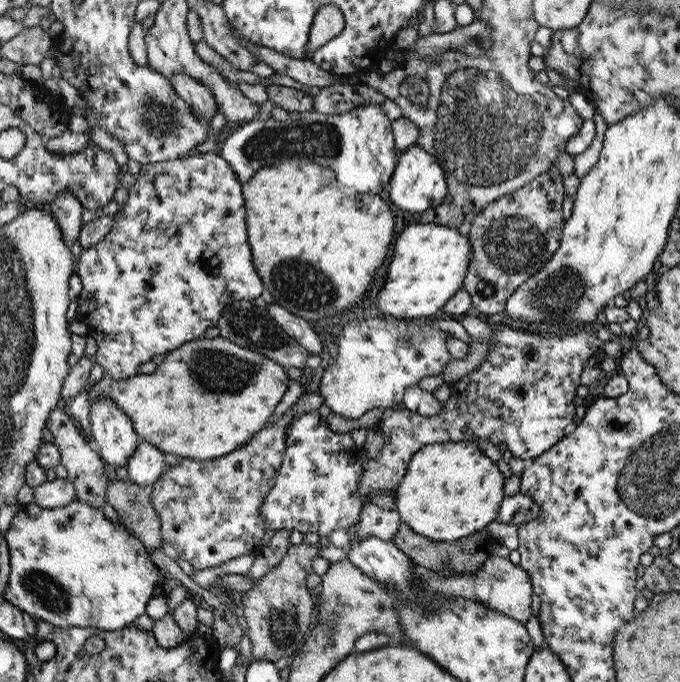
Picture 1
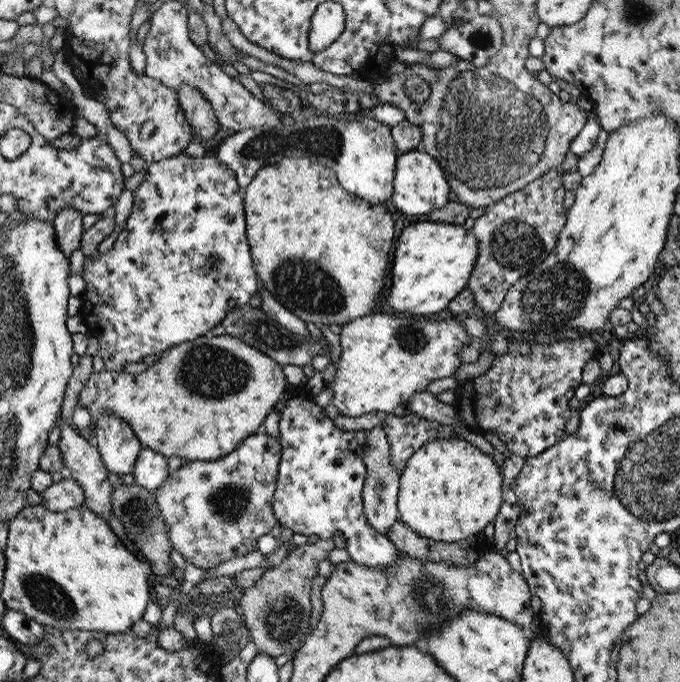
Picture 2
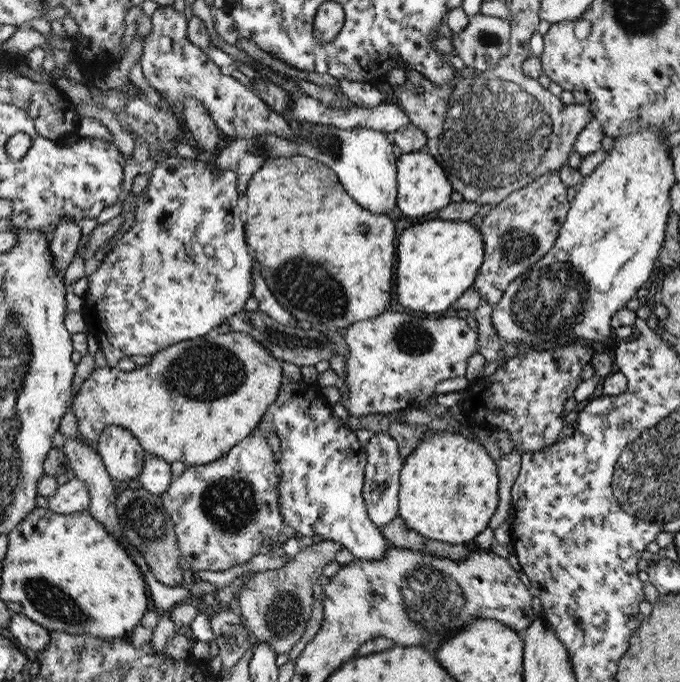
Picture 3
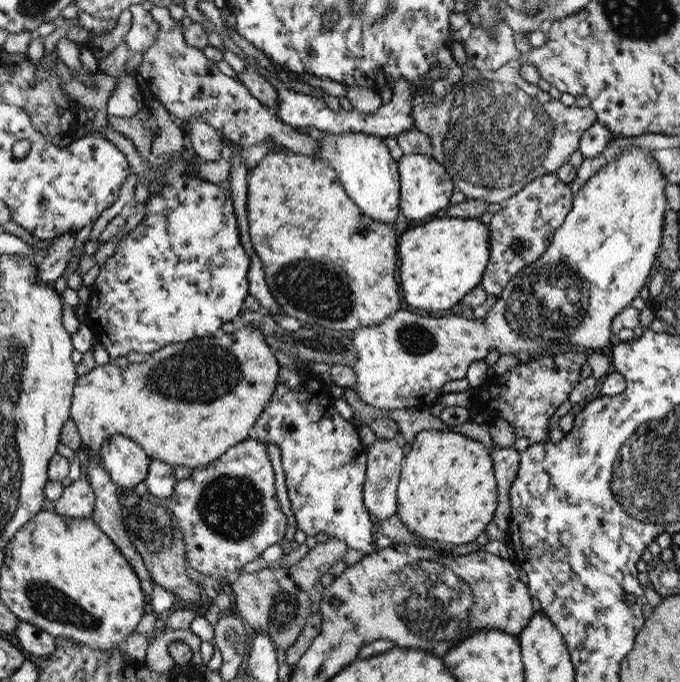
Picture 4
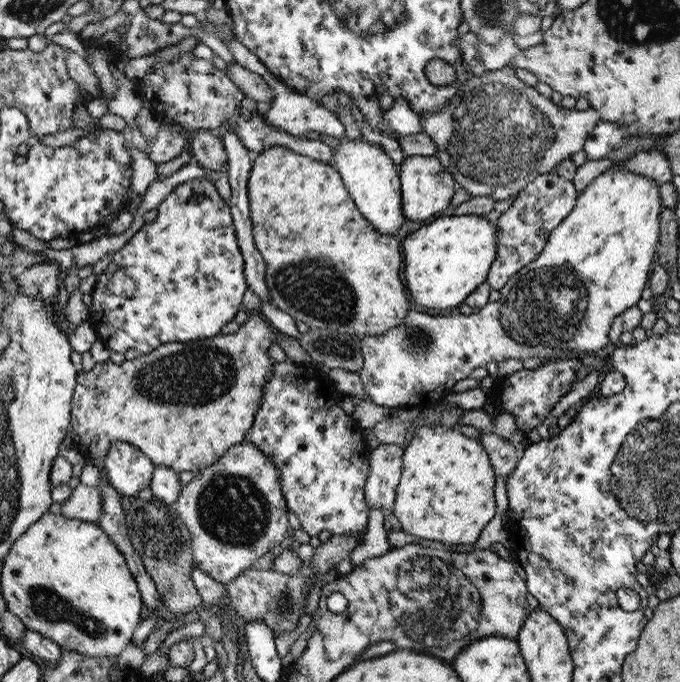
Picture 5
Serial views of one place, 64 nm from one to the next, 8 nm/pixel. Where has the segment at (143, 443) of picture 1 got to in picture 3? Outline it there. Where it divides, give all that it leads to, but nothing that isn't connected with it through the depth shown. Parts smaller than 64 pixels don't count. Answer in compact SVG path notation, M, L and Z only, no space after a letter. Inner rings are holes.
M146 452L143 474L138 477L140 484L154 495L161 496L162 493L168 492L174 476L170 472L170 465L167 460Z

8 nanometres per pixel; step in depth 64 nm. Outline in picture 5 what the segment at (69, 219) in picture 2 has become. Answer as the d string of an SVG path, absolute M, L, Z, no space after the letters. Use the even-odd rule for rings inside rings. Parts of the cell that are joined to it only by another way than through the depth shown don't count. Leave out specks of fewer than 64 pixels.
M50 259L43 264L36 263L27 268L26 272L15 276L22 286L23 294L28 297L53 297L59 288L61 274L60 261Z

